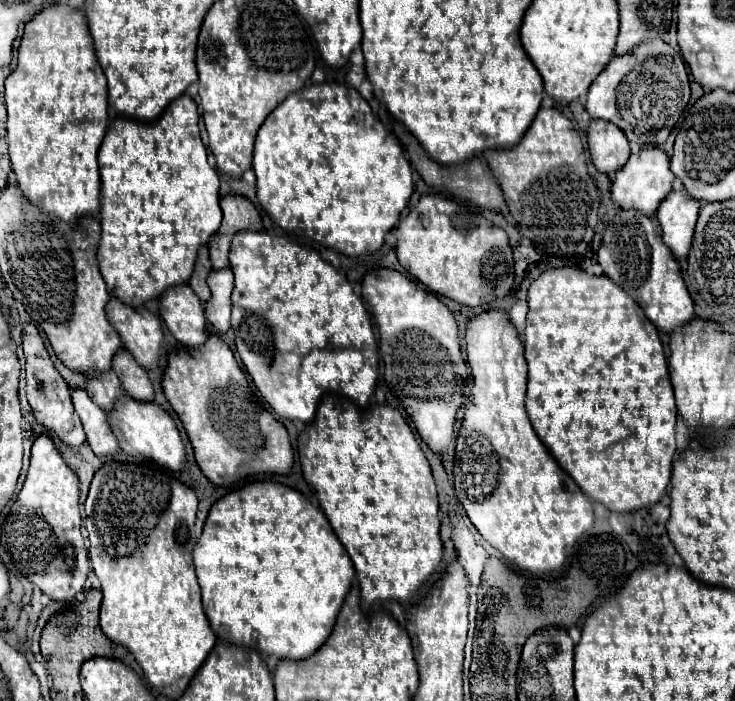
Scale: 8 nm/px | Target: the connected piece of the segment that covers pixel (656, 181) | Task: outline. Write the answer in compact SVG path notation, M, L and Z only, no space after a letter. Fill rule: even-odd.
M644 147L638 155L630 155L628 165L616 171L612 183L612 201L624 211L632 209L636 213L644 213L646 217L652 217L658 205L672 191L672 181L674 181L674 173L670 171L668 155L658 147Z

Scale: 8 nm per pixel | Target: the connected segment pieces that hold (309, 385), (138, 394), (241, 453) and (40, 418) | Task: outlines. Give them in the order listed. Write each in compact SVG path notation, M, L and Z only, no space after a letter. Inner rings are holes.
M240 231L234 235L232 247L230 247L230 267L232 267L232 273L236 277L234 293L232 293L232 329L236 333L236 349L240 353L240 359L244 363L246 371L250 373L254 385L258 387L262 399L272 407L272 411L278 417L284 417L290 421L298 419L298 421L308 425L308 423L312 423L312 417L316 413L320 399L330 391L342 393L344 397L352 399L356 403L356 407L366 407L374 395L376 379L378 379L378 345L376 345L376 337L372 331L368 311L366 311L362 299L352 291L352 285L346 281L346 277L342 277L314 249L302 247L296 241L292 241L290 237L270 237L268 233L252 233L252 231Z
M118 351L114 357L114 373L120 377L120 383L124 385L124 391L142 403L154 401L154 389L148 379L148 373L134 361L134 357L128 351Z
M210 335L200 349L178 349L164 371L162 389L178 413L202 473L218 487L256 475L290 475L294 453L286 427L258 403L232 349Z
M28 323L24 327L22 347L24 347L24 357L26 357L26 397L28 397L28 403L32 407L36 421L40 425L44 425L52 437L58 437L64 445L82 447L86 443L86 435L84 435L82 423L72 407L72 389L62 379L62 375L56 371L46 347L44 347L44 341L32 323Z

